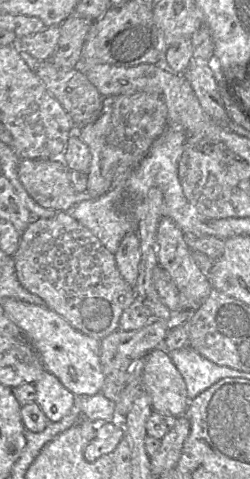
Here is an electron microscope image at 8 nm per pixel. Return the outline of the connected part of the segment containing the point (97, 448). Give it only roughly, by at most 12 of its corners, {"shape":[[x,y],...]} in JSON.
{"shape":[[118,422],[101,423],[85,447],[86,461],[110,455],[124,438]]}

